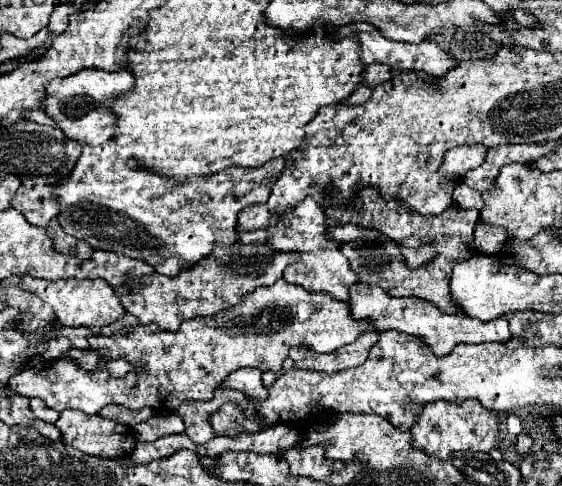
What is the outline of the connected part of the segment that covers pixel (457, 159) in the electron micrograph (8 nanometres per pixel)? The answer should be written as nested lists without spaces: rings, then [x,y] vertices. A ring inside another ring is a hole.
[[[461,145],[455,149],[449,149],[445,153],[445,161],[441,165],[441,173],[445,175],[465,175],[469,169],[475,169],[483,163],[487,155],[487,147],[481,145]]]

